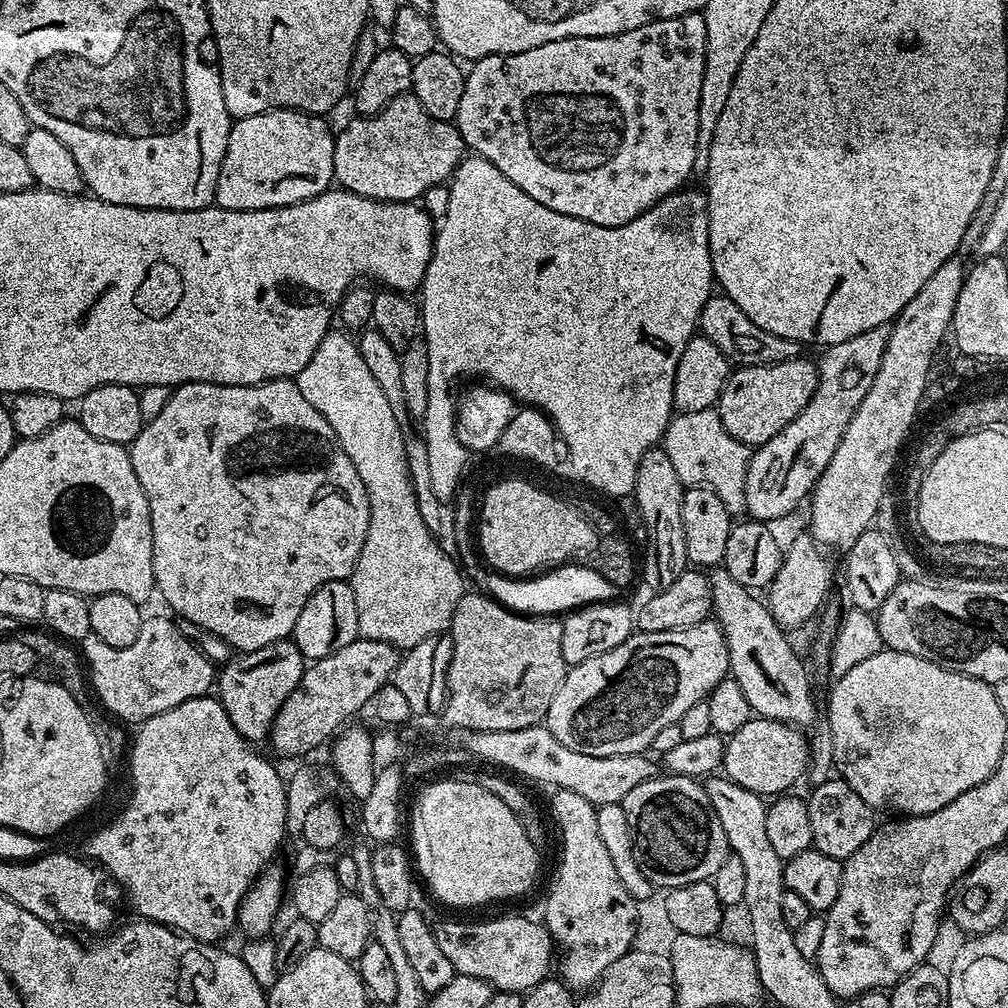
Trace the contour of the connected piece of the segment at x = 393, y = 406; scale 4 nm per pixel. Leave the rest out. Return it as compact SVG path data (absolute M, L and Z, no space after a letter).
M373 328L363 329L358 336L357 347L360 349L363 361L369 367L370 374L377 379L378 386L385 395L386 402L389 403L390 410L393 411L394 418L397 419L399 429L405 434L404 449L406 450L406 460L408 466L408 476L411 478L412 489L415 492L415 500L418 502L418 510L422 516L426 528L437 536L442 542L450 542L456 535L455 509L443 500L440 500L434 493L431 485L429 454L426 451L426 444L421 435L411 432L414 420L409 414L404 400L403 383L401 381L401 362L399 353L386 342L386 338Z

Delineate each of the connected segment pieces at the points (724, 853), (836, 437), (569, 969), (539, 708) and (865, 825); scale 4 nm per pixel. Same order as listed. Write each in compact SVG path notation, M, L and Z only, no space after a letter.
M660 774L642 782L642 786L634 786L634 790L626 794L623 805L632 835L634 858L638 866L642 866L642 874L646 874L646 878L650 878L657 889L677 888L699 880L711 881L722 862L726 862L730 854L726 830L722 830L722 822L718 822L718 814L700 780L691 780L689 776Z
M889 325L874 326L866 334L846 338L846 342L827 345L824 357L818 360L820 377L814 390L814 398L806 402L806 410L790 422L770 442L759 445L751 453L746 470L744 487L744 507L751 519L773 522L788 516L800 503L811 497L819 476L827 468L827 463L838 449L838 444L850 426L850 418L866 398L878 366L882 366L882 354L886 350Z
M565 788L553 793L552 816L560 827L564 849L552 889L544 900L542 920L553 941L565 948L564 957L558 960L559 979L573 990L588 990L600 983L604 971L614 966L618 958L633 951L637 900L622 886L622 878L618 878L614 862L610 862L610 854L598 834L597 805Z
M476 592L464 595L454 610L448 695L442 717L450 727L464 728L468 732L537 727L547 717L550 702L554 702L554 694L558 694L558 686L562 686L570 667L562 658L562 623L544 614L513 612L491 595Z
M831 778L821 785L813 787L812 793L806 796L808 809L810 810L810 834L812 835L812 847L822 854L830 854L830 858L841 862L848 860L866 838L875 832L878 827L877 813L843 778Z

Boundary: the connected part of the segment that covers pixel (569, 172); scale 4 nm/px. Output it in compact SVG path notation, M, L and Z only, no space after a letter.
M703 11L691 12L685 16L675 16L665 20L656 20L652 24L638 26L634 30L626 30L617 36L575 36L565 40L555 40L554 42L546 42L546 46L534 46L534 50L526 50L509 56L483 56L482 59L475 61L467 69L464 78L464 89L462 90L462 102L458 102L458 114L454 123L456 129L460 132L460 137L464 139L465 149L469 153L485 156L487 160L494 162L494 166L498 166L498 170L502 170L502 174L506 174L506 178L510 178L510 182L514 182L514 186L518 186L518 190L530 194L530 198L534 198L534 202L542 202L542 206L546 206L558 214L566 214L570 218L578 218L582 222L590 222L594 226L617 228L623 224L629 224L631 220L638 218L644 212L648 212L655 204L665 200L670 194L680 191L691 181L688 179L694 176L696 172L696 151L698 150L698 98L702 98L702 76L705 70L706 22L704 21Z

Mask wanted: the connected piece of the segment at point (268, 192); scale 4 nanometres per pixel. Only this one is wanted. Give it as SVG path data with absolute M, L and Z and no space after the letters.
M291 108L236 120L226 142L215 203L226 210L245 212L290 206L329 191L334 184L336 138L324 120L323 115Z

